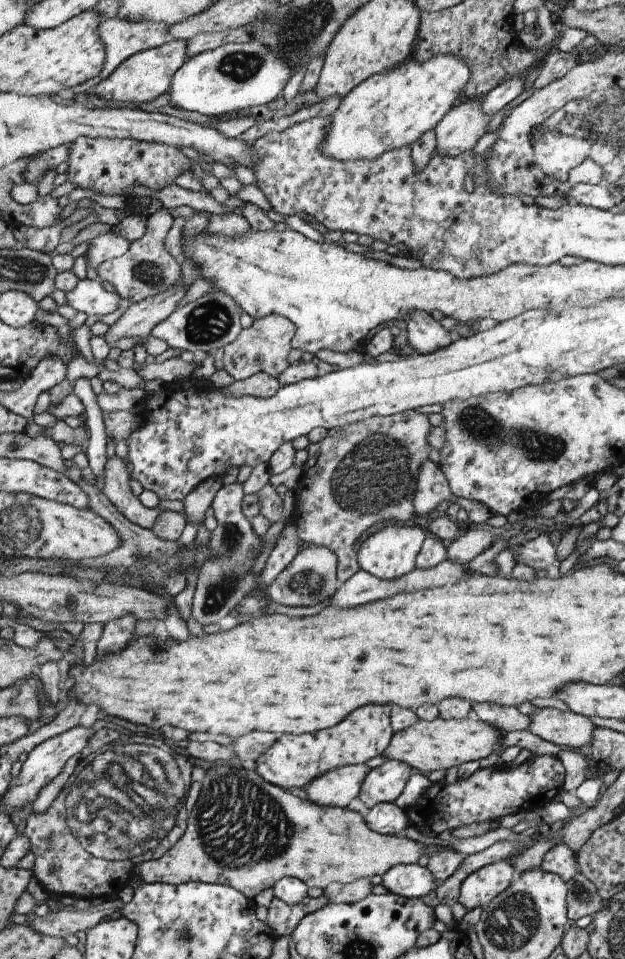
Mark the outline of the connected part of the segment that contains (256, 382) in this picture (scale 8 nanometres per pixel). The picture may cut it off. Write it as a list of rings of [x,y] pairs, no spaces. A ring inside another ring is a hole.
[[[260,372],[249,378],[225,384],[222,392],[228,392],[228,396],[236,396],[236,398],[242,395],[264,398],[274,396],[280,388],[281,385],[277,378]]]

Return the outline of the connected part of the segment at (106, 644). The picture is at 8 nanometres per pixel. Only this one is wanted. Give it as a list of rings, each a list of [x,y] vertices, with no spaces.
[[[124,616],[105,625],[104,633],[98,640],[98,650],[96,650],[96,660],[106,660],[108,652],[116,652],[118,648],[124,648],[133,638],[136,626],[136,618]]]

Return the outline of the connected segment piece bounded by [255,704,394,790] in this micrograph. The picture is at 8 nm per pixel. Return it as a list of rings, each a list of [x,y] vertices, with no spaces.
[[[368,704],[350,712],[334,728],[326,728],[312,734],[292,736],[286,734],[278,738],[256,762],[257,774],[269,784],[285,790],[304,788],[314,778],[352,764],[363,764],[381,756],[393,738],[394,730],[390,724],[390,704]]]

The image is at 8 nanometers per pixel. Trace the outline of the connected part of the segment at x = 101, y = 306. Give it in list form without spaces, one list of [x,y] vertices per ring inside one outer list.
[[[92,275],[86,279],[80,279],[77,287],[65,295],[68,305],[85,315],[94,314],[94,316],[114,312],[120,306],[121,299],[116,291],[105,290],[101,281]]]

